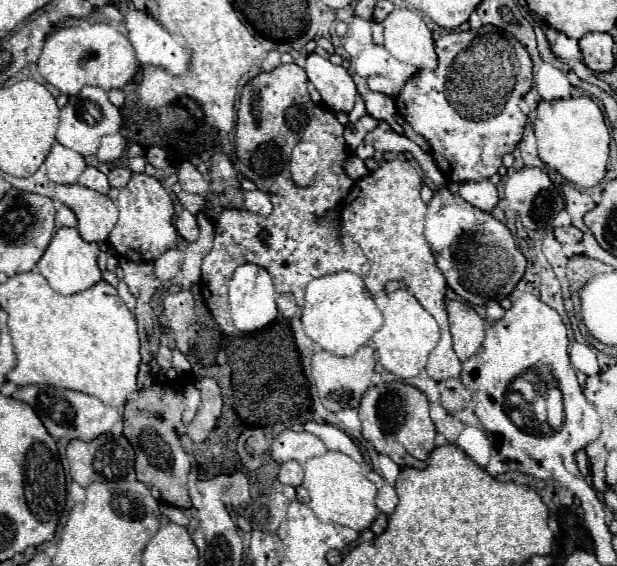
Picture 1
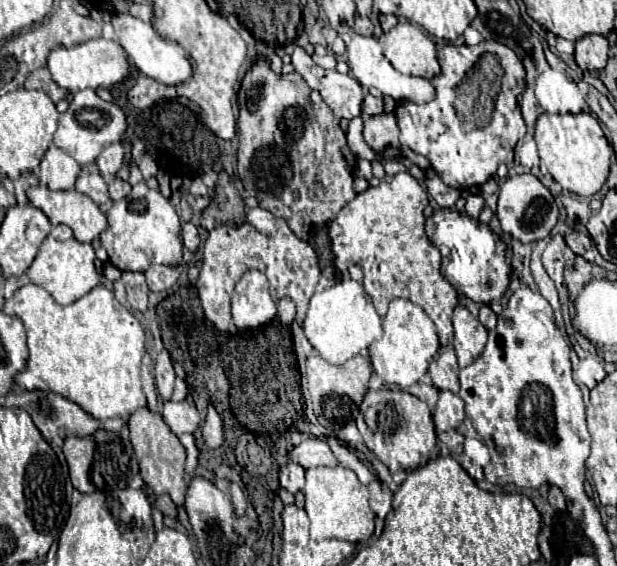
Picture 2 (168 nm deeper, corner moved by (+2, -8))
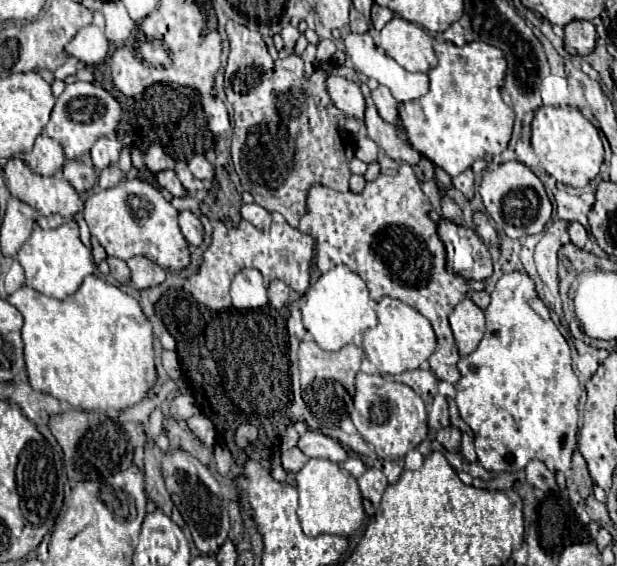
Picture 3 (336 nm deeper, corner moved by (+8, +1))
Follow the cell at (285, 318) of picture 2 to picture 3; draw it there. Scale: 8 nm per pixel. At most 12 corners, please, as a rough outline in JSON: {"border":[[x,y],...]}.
{"border":[[282,280],[268,286],[270,304],[282,308],[290,288]]}

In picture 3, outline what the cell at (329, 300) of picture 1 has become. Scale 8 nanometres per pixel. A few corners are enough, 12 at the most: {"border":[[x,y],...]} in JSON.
{"border":[[322,274],[300,298],[322,350],[354,342],[378,318],[360,276]]}

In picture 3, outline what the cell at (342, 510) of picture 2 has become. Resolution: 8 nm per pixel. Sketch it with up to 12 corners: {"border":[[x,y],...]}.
{"border":[[310,458],[296,474],[306,536],[362,528],[358,482]]}

